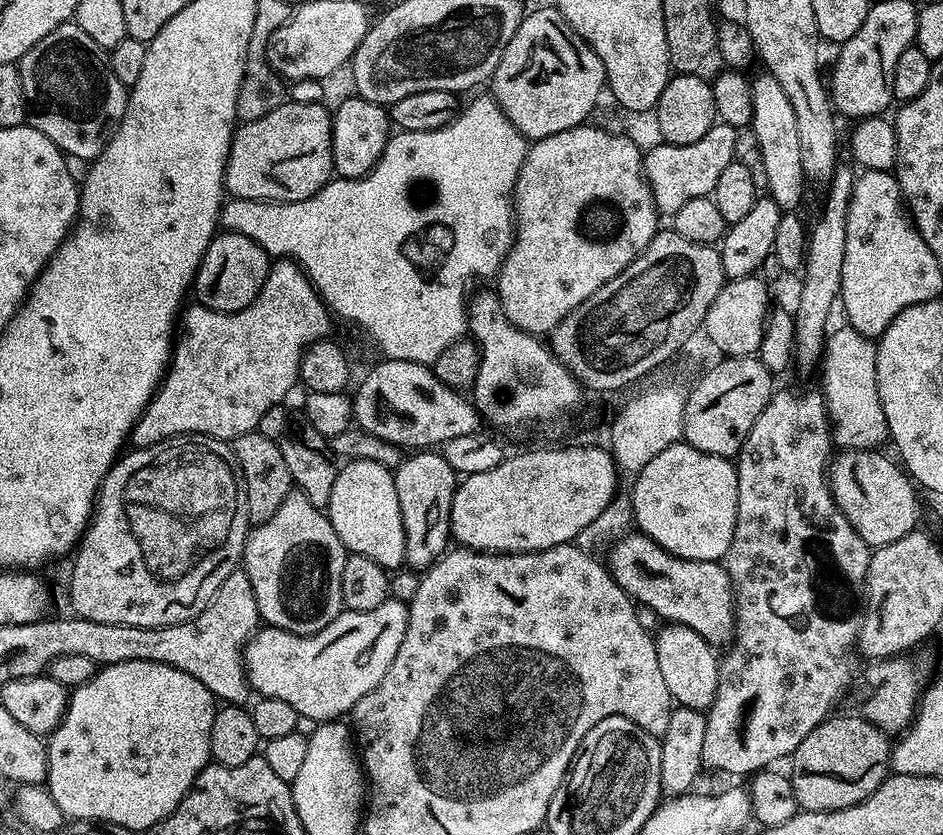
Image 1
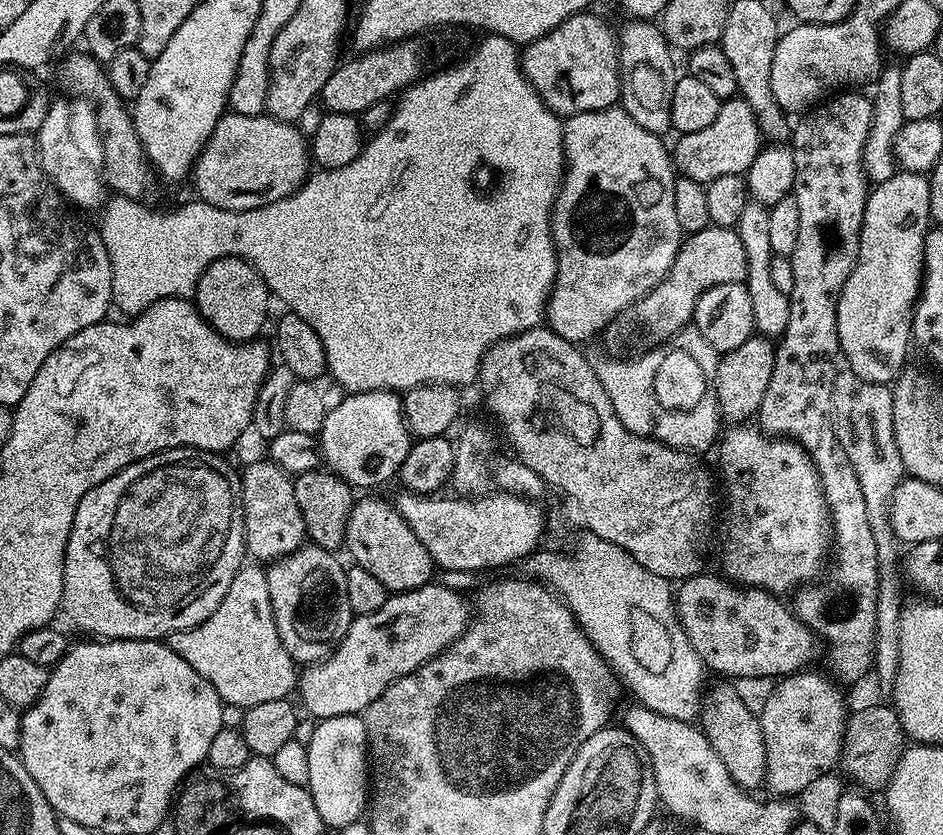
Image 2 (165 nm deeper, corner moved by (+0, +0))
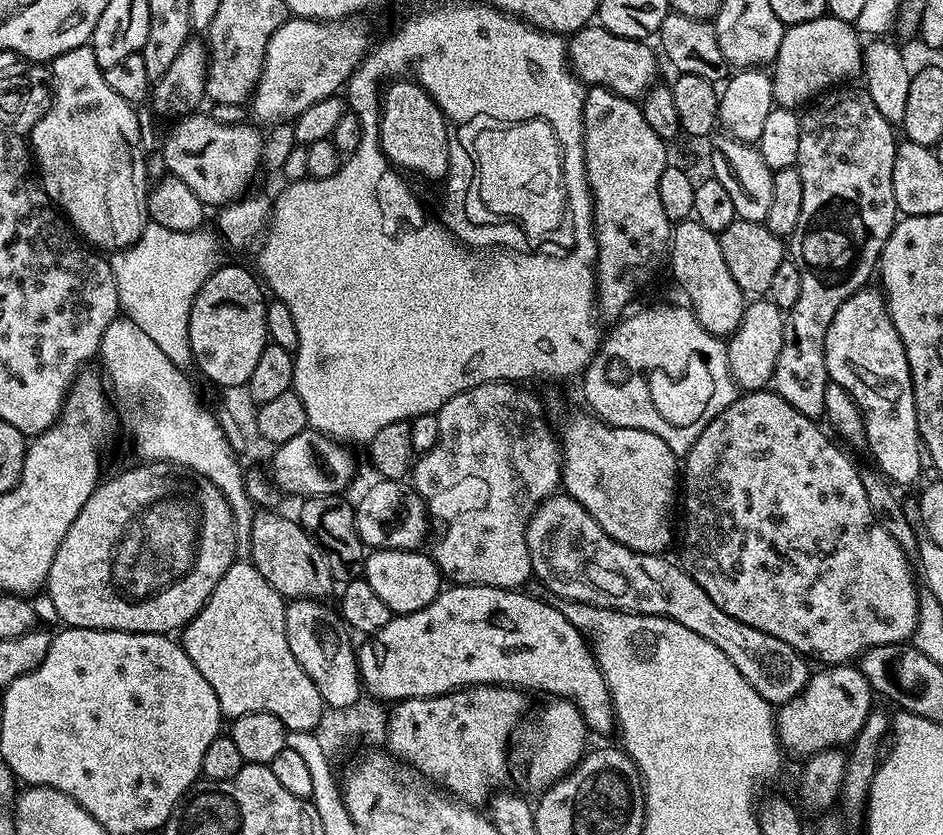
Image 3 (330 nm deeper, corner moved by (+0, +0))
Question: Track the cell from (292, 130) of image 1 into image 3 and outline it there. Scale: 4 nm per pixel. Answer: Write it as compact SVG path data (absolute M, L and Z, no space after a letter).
M189 114L173 123L176 125L164 140L164 164L168 167L165 169L182 178L205 206L232 204L251 189L248 187L256 171L261 171L264 136L261 129L251 123L223 124L212 116L196 115Z

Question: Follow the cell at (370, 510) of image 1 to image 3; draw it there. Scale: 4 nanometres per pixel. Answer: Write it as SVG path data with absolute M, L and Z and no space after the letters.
M377 548L369 551L364 557L362 578L370 582L370 586L390 606L390 610L397 616L414 614L414 610L422 610L422 606L430 606L434 598L442 590L442 577L438 566L431 555L420 550L406 548Z

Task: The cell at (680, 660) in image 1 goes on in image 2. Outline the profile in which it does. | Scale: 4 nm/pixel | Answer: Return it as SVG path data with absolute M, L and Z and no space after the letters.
M716 688L712 692L712 700L716 704L705 703L702 708L702 731L704 736L714 746L718 758L730 770L730 778L738 787L745 790L756 790L765 783L766 770L766 742L764 731L760 725L760 717L744 705L744 700L732 688Z

